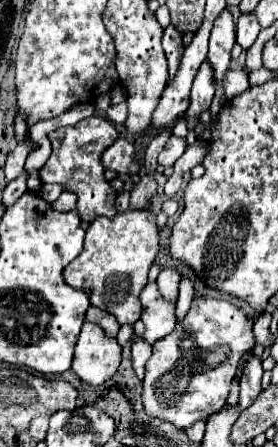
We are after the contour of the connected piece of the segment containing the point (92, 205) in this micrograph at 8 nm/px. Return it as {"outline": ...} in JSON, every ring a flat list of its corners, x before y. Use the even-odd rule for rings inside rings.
{"outline":[[90,116,90,118,80,120,76,126,58,128,58,130,50,132,48,140,52,144,52,154,50,154,48,162,40,170,42,184,52,182,52,184,60,184,64,190,74,192,78,196,76,212,86,222,92,222,94,216,114,218,118,214,118,210,114,208,116,190,104,178,102,152,118,140,116,126,110,120,106,120,106,118],[78,174,82,174,82,178]]}

